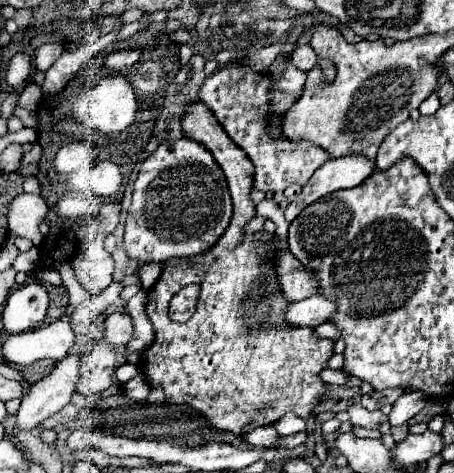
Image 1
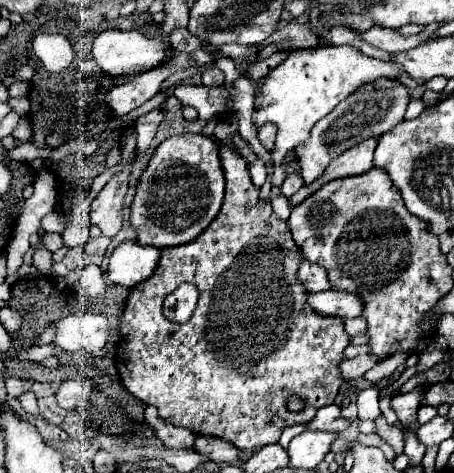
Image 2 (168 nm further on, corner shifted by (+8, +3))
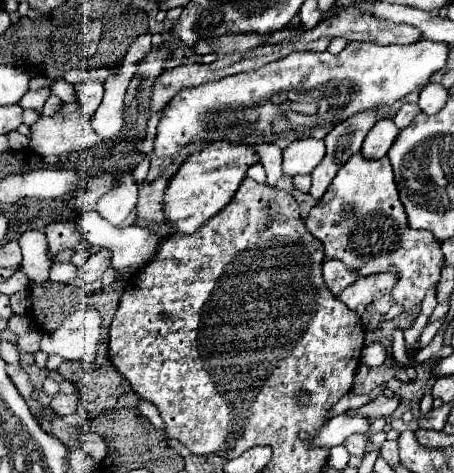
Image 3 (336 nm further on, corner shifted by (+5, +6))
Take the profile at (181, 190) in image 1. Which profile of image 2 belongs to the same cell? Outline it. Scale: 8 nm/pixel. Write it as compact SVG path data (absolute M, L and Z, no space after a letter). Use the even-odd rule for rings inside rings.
M192 132L166 138L142 170L130 204L130 224L138 244L170 248L196 240L216 218L222 198L224 172L218 158L218 142Z

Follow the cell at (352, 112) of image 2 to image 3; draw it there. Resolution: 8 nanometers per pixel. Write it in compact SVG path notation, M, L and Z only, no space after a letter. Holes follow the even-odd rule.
M363 111L355 117L349 117L349 121L339 123L327 137L325 137L325 145L327 145L327 155L321 161L321 165L311 173L313 177L313 185L309 195L313 199L321 199L329 187L329 183L333 181L333 177L337 175L337 169L357 151L361 151L361 143L365 139L365 135L369 133L369 129L375 125L377 121L377 111Z

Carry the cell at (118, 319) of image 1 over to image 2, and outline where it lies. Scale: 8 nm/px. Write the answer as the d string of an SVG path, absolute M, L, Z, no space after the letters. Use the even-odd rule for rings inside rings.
M82 312L72 314L68 318L62 318L56 322L56 346L68 352L86 350L90 354L98 354L108 340L108 318L102 314Z

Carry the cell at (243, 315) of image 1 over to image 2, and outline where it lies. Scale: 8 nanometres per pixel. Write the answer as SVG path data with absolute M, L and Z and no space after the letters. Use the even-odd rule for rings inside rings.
M218 142L218 150L220 150L220 162L222 162L222 170L224 170L224 178L226 178L226 196L222 202L222 208L218 212L218 216L214 218L214 222L194 240L182 246L174 246L174 248L162 248L162 256L158 262L158 268L154 270L154 274L136 284L130 292L130 298L126 302L126 310L124 310L124 320L120 324L122 330L122 338L120 338L120 350L114 356L118 374L122 384L126 386L126 390L130 394L134 394L138 400L142 400L144 404L152 404L158 408L160 418L174 424L174 426L184 426L196 434L202 436L216 436L222 440L232 442L236 448L258 448L258 446L266 446L272 442L278 442L282 428L292 426L292 424L302 424L314 418L316 410L332 404L340 386L342 386L342 376L338 372L338 364L342 360L342 350L348 346L348 334L344 332L344 324L342 318L324 318L324 316L316 316L314 312L308 312L306 306L306 292L304 288L300 288L300 282L296 280L296 268L300 266L302 258L298 256L298 248L288 232L288 224L280 222L278 216L272 212L270 202L260 202L258 198L258 188L252 184L250 180L250 172L248 172L248 164L242 156L238 156L238 152L234 152L230 146ZM182 282L190 282L196 284L200 290L200 298L198 298L198 306L196 312L192 314L192 318L186 324L176 324L164 318L162 314L162 302L164 298L176 290L178 284ZM290 396L300 396L304 400L304 410L300 412L290 412L288 410L288 400Z

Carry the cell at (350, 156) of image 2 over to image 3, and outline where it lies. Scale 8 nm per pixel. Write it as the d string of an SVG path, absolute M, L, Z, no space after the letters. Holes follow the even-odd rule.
M379 119L363 141L363 155L367 159L381 159L387 155L399 135L399 127L391 119Z

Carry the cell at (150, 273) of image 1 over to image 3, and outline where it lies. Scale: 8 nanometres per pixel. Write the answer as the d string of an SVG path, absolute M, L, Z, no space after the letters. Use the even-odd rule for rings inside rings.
M85 211L79 221L77 221L77 229L83 233L83 237L91 243L91 245L105 245L107 249L113 251L113 269L119 273L125 273L127 277L133 275L137 269L141 269L143 265L149 263L149 259L155 255L157 245L159 245L159 237L149 233L143 227L127 227L127 229L119 229L109 225L97 211Z

